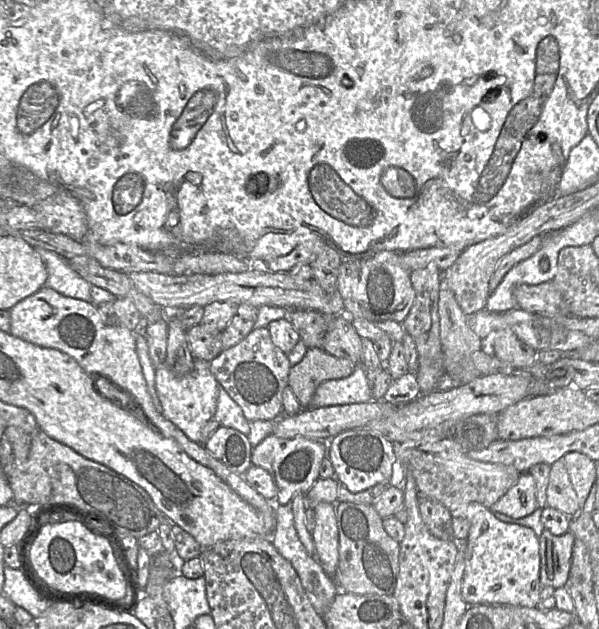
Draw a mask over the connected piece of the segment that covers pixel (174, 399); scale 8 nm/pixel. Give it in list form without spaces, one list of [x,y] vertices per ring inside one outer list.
[[[194,359],[192,370],[181,377],[175,376],[164,363],[156,370],[155,387],[162,406],[162,415],[179,428],[191,441],[200,441],[201,430],[213,419],[217,407],[220,385],[210,371],[210,361]]]

